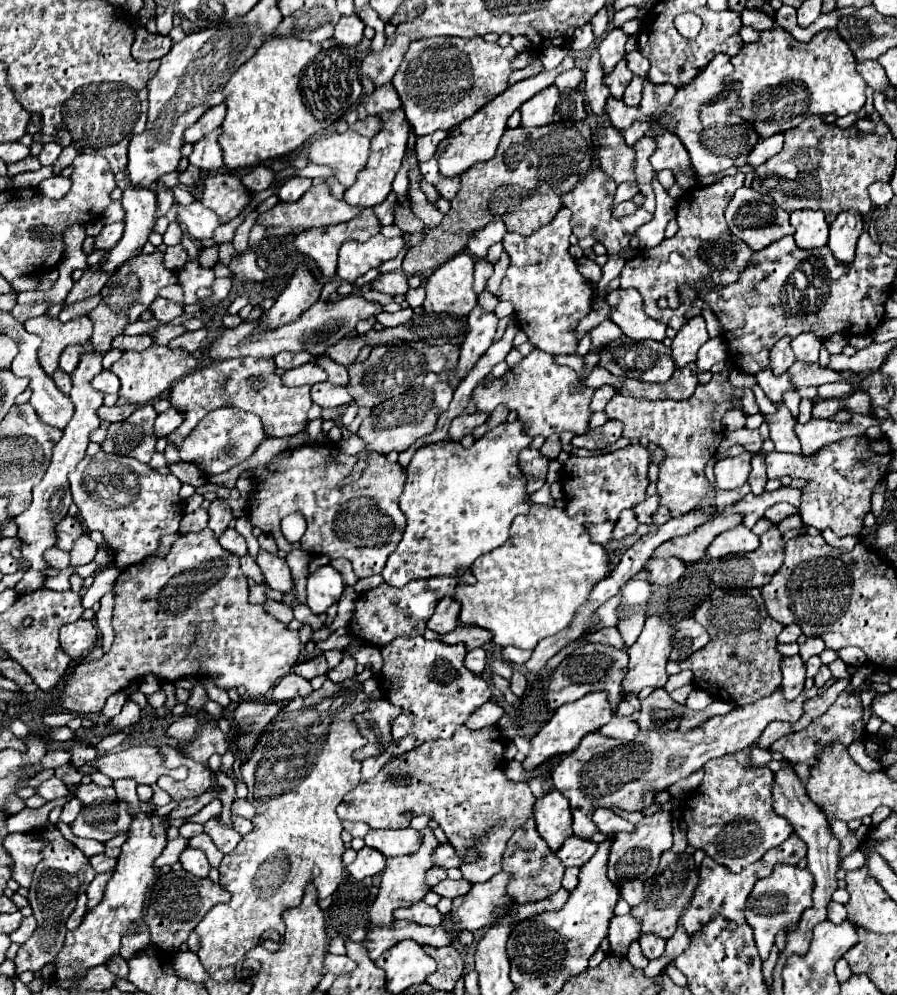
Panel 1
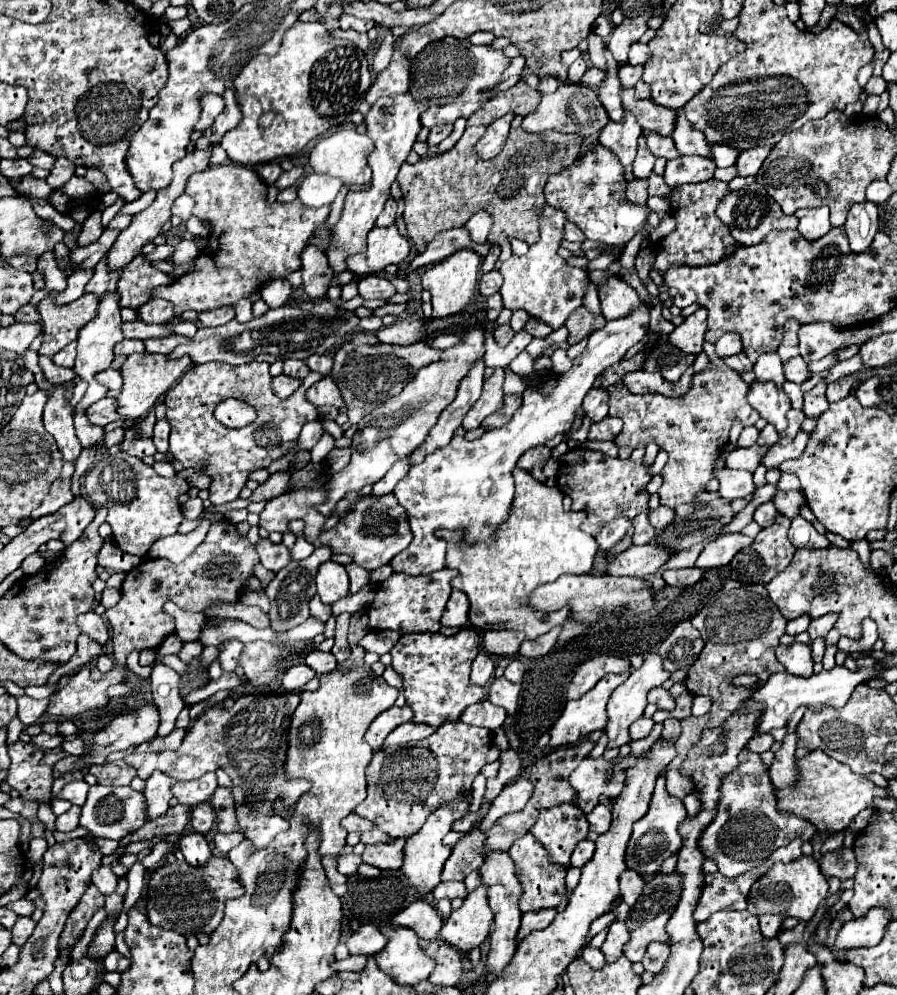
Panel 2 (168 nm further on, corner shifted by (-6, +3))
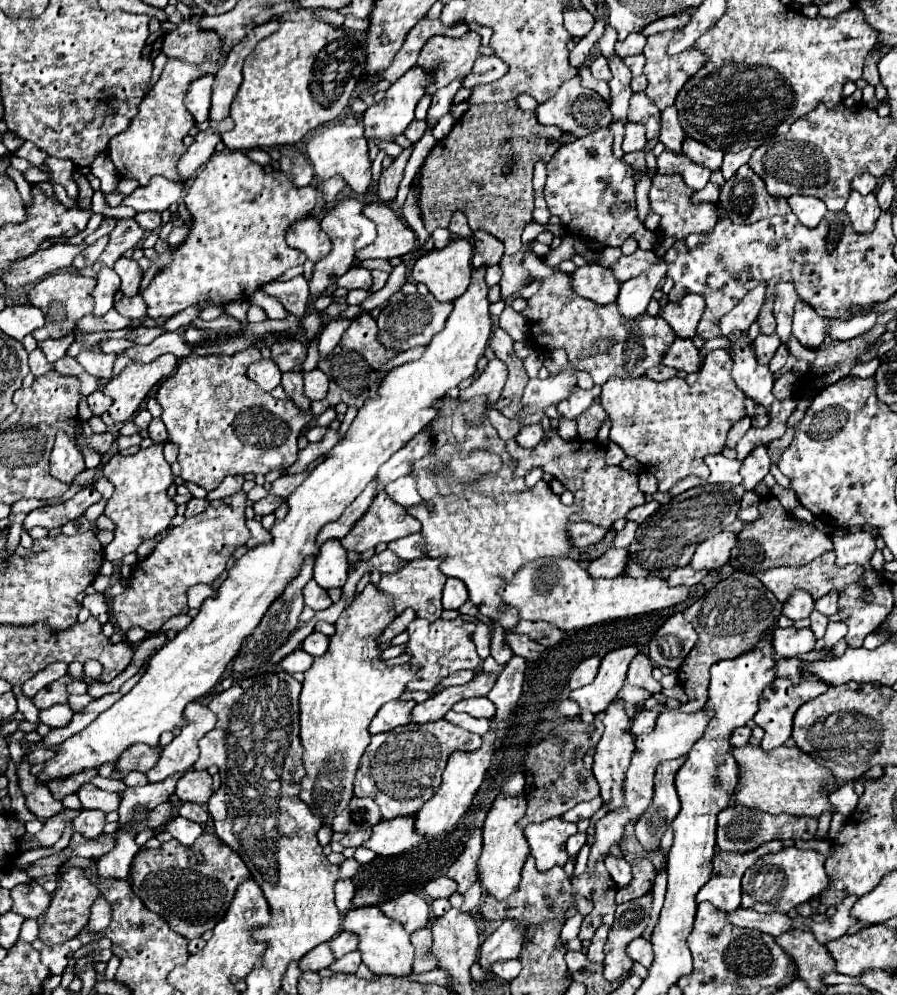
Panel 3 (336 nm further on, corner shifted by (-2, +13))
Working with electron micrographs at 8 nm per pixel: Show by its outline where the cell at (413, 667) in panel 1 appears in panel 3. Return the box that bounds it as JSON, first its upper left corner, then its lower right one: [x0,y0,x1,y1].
[407,617,479,693]

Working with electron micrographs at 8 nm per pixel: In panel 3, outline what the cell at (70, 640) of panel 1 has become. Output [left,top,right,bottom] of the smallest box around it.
[83,593,111,623]

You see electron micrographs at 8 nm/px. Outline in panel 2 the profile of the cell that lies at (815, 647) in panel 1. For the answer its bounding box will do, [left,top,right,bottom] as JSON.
[807,615,837,641]

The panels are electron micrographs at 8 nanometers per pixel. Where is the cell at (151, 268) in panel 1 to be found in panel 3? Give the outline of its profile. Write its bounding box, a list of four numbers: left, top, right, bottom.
[115,259,141,297]

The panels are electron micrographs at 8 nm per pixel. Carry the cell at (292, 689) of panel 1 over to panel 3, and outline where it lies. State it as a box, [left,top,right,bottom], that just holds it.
[281,647,313,673]

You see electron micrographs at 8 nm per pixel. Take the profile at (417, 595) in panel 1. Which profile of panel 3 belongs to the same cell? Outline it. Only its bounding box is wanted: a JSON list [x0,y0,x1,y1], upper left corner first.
[379,557,447,621]

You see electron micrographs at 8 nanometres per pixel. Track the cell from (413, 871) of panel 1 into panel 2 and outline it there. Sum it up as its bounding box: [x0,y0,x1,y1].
[401,799,469,897]

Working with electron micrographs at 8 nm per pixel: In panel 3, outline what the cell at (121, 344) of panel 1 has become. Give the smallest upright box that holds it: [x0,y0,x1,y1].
[99,339,133,353]

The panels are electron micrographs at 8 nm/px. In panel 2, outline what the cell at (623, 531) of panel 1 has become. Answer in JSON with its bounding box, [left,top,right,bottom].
[595,515,631,549]

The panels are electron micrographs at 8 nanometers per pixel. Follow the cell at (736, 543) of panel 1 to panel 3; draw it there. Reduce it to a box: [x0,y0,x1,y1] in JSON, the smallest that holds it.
[689,531,737,571]

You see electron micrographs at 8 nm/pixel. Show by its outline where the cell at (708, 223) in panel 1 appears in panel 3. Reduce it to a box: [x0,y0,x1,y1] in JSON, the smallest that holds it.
[649,173,717,239]

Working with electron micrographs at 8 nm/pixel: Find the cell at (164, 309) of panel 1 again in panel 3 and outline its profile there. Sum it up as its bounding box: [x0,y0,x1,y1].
[115,295,147,321]

